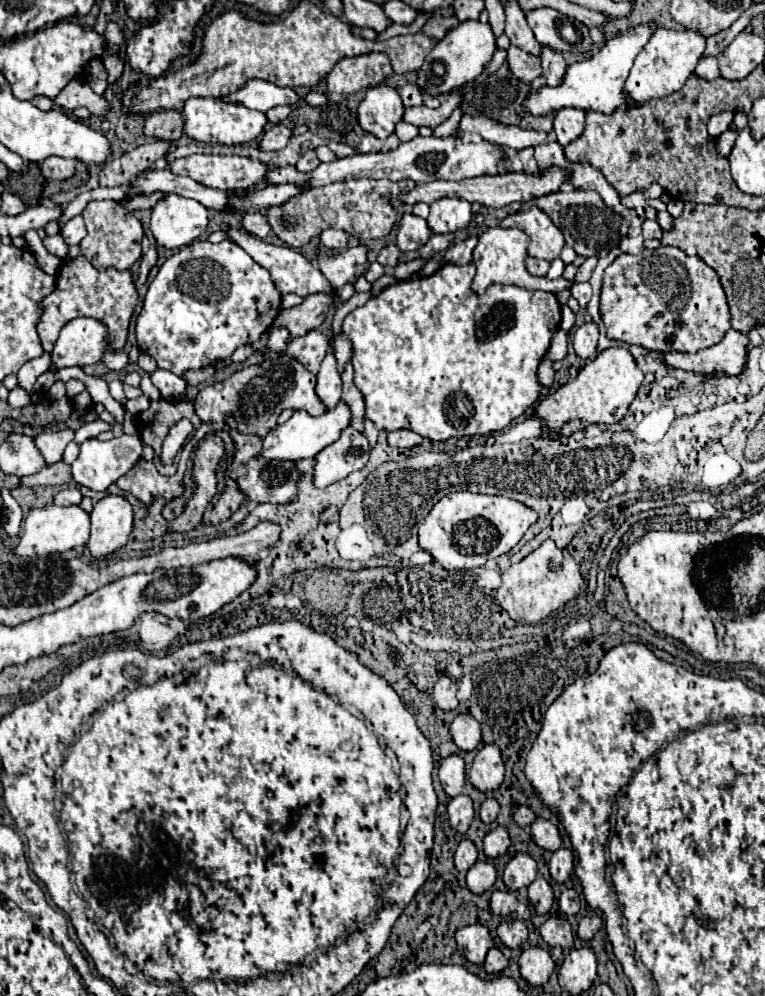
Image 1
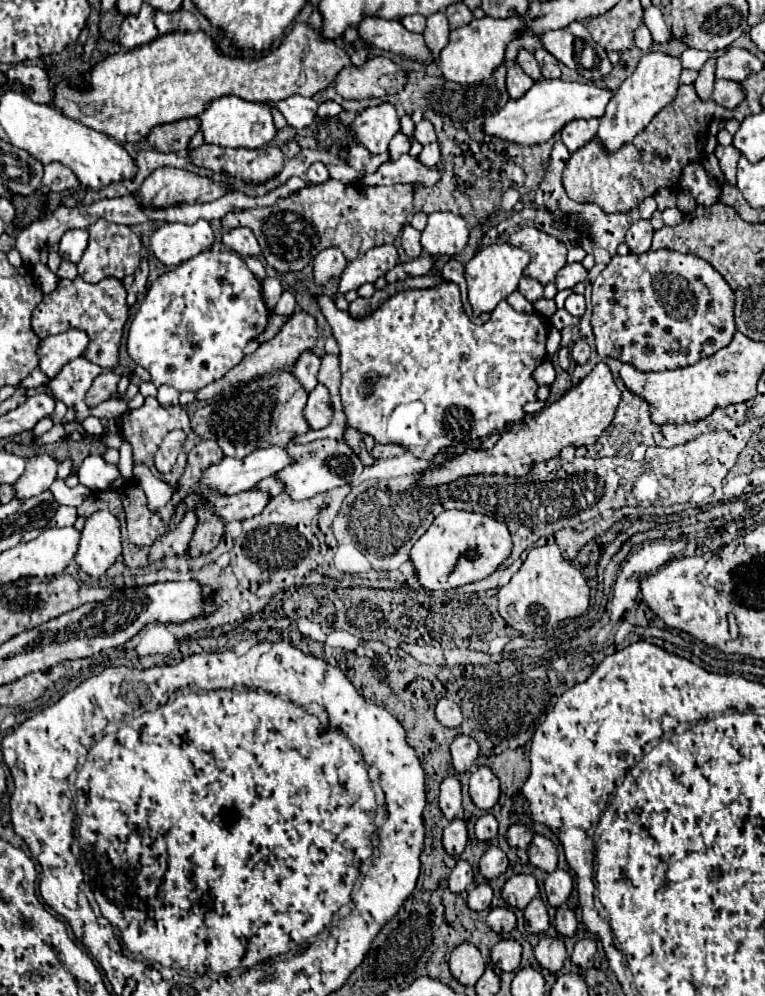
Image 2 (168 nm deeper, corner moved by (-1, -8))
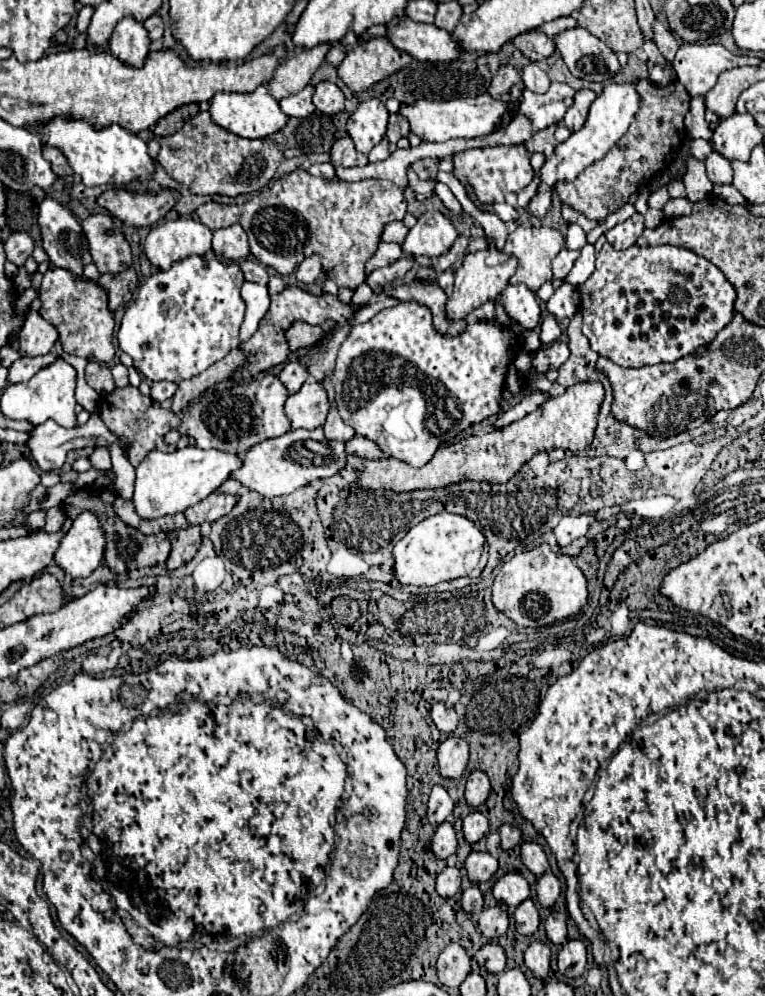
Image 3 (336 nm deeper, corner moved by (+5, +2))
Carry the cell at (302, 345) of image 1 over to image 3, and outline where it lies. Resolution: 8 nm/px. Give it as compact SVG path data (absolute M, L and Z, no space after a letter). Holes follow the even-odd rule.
M287 362L285 368L279 372L279 380L283 382L289 394L295 394L307 380L307 370L299 362Z

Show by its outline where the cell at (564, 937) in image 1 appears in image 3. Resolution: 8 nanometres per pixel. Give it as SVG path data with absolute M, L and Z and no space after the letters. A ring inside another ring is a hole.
M531 942L529 948L525 950L525 966L533 972L537 980L545 980L549 974L549 960L551 960L551 950L543 942Z

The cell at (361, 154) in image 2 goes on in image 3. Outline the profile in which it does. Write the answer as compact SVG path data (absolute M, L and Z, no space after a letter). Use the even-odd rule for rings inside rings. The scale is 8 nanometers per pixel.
M349 136L339 138L333 148L331 148L331 164L335 166L365 166L367 164L367 156L357 152L353 146L353 140Z

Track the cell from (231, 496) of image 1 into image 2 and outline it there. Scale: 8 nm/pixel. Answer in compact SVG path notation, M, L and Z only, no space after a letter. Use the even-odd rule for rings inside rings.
M201 508L201 510L197 510L197 518L199 518L199 524L189 542L191 556L211 552L219 544L223 532L225 532L225 522L221 520L221 516L203 516L203 508Z

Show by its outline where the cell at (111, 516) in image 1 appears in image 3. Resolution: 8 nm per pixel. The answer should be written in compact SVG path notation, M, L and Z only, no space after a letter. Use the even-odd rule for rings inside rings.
M81 512L53 556L55 564L71 578L87 578L103 560L105 536L93 512Z

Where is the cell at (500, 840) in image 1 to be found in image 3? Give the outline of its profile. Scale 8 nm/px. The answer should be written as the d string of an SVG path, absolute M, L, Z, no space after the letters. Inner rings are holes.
M473 852L465 860L465 868L471 884L481 884L497 872L497 858L493 858L489 852Z

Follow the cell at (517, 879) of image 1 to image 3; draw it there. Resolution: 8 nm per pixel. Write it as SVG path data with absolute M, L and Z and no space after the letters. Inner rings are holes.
M507 872L497 880L493 886L493 896L499 904L505 904L509 910L517 908L523 900L529 898L529 884L527 880L517 872Z

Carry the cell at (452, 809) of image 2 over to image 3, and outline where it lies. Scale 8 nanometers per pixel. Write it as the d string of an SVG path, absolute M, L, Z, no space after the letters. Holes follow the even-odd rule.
M435 786L427 802L427 820L431 824L443 824L453 812L453 800L443 786Z

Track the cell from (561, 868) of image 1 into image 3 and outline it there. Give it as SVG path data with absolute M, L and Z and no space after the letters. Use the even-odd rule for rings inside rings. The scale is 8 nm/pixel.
M545 872L539 882L537 882L537 900L543 908L551 908L555 904L555 900L561 894L561 884L557 880L557 876L553 876L551 872Z

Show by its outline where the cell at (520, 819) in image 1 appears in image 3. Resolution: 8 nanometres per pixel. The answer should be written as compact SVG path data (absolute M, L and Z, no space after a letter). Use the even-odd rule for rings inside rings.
M503 824L499 828L499 836L501 836L501 848L503 850L511 850L521 842L521 830L513 824Z

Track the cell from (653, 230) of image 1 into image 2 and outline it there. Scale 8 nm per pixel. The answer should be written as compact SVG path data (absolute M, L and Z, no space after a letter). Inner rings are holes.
M637 220L629 228L625 236L625 244L631 248L633 254L643 254L643 252L649 252L651 238L653 238L651 220Z

